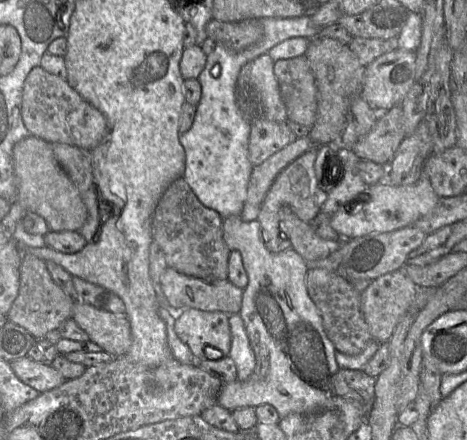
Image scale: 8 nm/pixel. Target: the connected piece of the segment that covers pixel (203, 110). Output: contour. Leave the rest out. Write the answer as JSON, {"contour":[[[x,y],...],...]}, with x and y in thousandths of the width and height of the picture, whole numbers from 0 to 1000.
{"contour":[[[660,36],[627,41],[561,41],[563,82],[546,100],[505,118],[475,98],[443,125],[441,148],[422,177],[433,198],[430,227],[409,291],[383,320],[396,341],[390,405],[426,457],[478,495],[514,491],[544,377],[533,361],[533,309],[540,275],[529,273],[505,230],[505,193],[516,155],[610,91],[634,84],[679,84],[687,70]]]}

